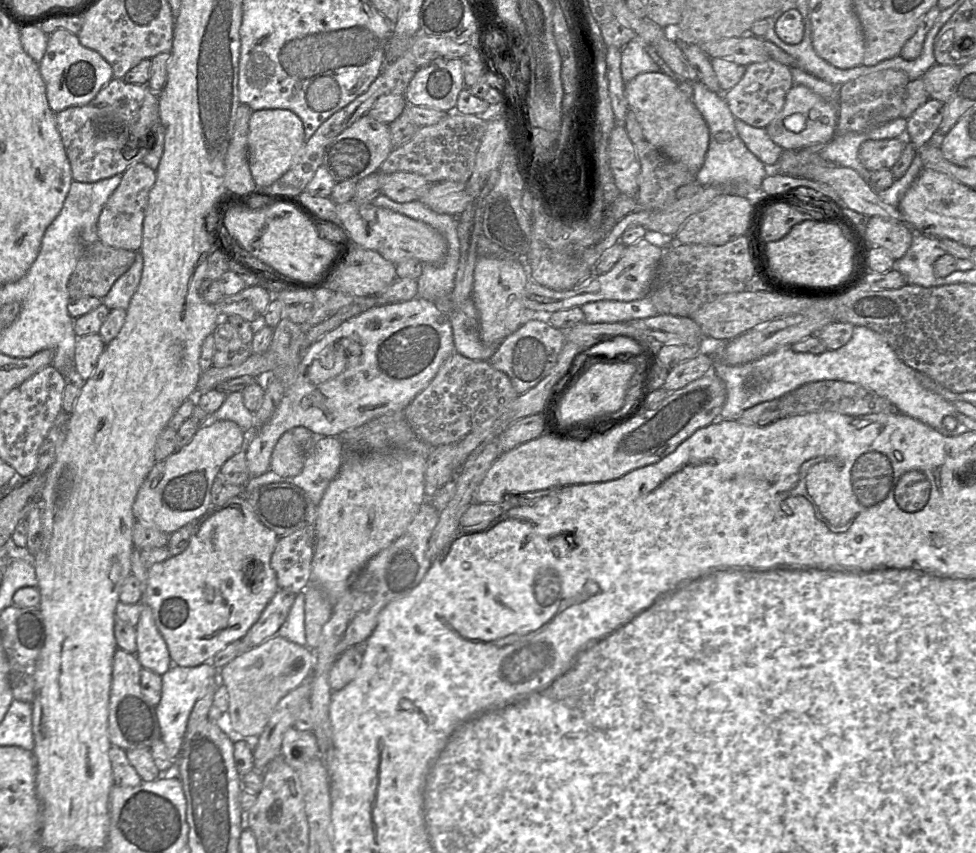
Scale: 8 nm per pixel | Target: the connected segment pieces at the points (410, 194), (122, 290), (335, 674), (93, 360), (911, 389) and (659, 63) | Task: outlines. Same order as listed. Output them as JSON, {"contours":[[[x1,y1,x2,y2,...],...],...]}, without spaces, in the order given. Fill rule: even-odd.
{"contours":[[[412,172,380,174,379,183,381,193,398,203,419,200,431,184,423,176]],[[137,251,131,267,114,282,109,292,102,299,102,303,109,310,116,308,127,310,130,300,140,283,142,270,143,257]],[[362,645,351,646,338,656,328,673,328,684,332,691,339,691,354,680,362,659]],[[99,333,87,334,77,338,75,367,82,381,88,380,92,375,105,346,106,344]],[[855,326,851,339,836,350,812,354,795,352,791,347,783,346,749,363,728,365,714,360,713,367,713,373,726,389,726,400,719,419,737,419,745,410,762,402,779,399,807,383,838,380,873,391,888,399,900,412,941,432,944,429,943,418,956,417,956,409,951,402,924,388,918,382,916,372,898,358,884,337,864,326]],[[639,39,631,40,621,49,621,71,624,84,641,73,659,71,672,77,678,83,685,80,678,77,665,64,653,46,644,45]]]}

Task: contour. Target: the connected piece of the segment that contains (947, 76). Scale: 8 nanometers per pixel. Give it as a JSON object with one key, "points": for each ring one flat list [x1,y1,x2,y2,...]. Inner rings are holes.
{"points":[[935,64,921,77,930,99,935,99,942,103,947,102,960,75,960,68]]}

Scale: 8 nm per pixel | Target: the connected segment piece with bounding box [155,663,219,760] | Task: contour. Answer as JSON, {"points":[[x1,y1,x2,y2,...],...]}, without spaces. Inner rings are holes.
{"points":[[204,663,195,667,172,667,161,676,161,697,155,707,161,736,170,758,177,760,181,754,187,722,197,699,203,697,211,683,218,683,218,669,212,664]]}

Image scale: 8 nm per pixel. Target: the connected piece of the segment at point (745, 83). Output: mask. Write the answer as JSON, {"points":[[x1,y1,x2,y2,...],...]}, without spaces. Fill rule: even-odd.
{"points":[[769,58,746,67,742,79,723,93,733,116,755,128,766,128,782,111,787,93,793,87,791,68]]}

